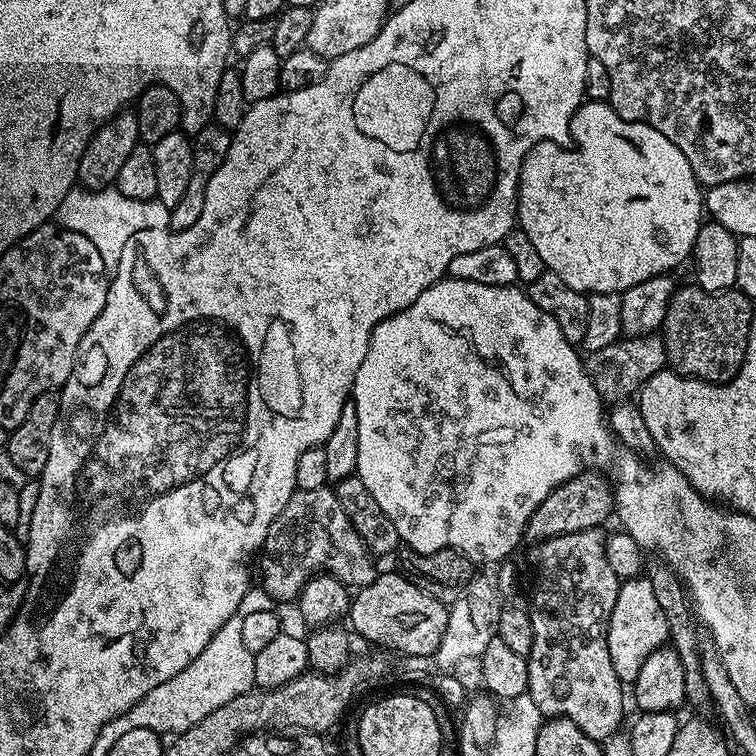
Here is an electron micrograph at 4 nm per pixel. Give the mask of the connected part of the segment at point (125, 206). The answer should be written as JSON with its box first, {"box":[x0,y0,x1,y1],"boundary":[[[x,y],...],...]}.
{"box":[54,186,170,273],"boundary":[[[115,186],[85,190],[73,187],[71,192],[62,198],[54,217],[55,223],[66,230],[74,230],[82,234],[82,238],[90,238],[94,242],[98,254],[102,254],[104,271],[115,273],[118,262],[122,258],[122,250],[138,230],[162,230],[168,228],[170,209],[161,200],[135,200],[126,198]]]}

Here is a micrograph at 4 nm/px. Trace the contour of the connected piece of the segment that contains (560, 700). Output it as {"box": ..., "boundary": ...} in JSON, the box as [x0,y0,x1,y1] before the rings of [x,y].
{"box":[527,528,626,742],"boundary":[[[595,528],[578,530],[574,534],[562,534],[549,540],[541,540],[533,547],[536,549],[529,554],[528,560],[532,563],[533,574],[536,575],[536,585],[532,588],[532,608],[530,607],[532,625],[534,626],[534,646],[527,656],[527,694],[534,700],[542,716],[544,718],[551,718],[553,716],[570,718],[570,722],[574,722],[574,726],[578,726],[578,730],[582,730],[582,734],[590,734],[590,738],[601,742],[608,740],[609,737],[621,729],[622,725],[620,723],[624,720],[624,692],[626,692],[625,685],[621,684],[618,674],[614,674],[614,662],[610,662],[610,646],[608,645],[608,619],[614,610],[614,602],[618,602],[618,590],[622,581],[619,576],[614,574],[614,570],[610,570],[610,562],[606,562],[606,554],[604,553],[606,536],[605,533],[602,533],[603,531]]]}

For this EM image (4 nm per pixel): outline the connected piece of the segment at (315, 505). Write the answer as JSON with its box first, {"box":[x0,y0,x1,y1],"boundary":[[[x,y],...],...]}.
{"box":[259,486,378,602],"boundary":[[[328,486],[294,493],[282,514],[274,518],[259,560],[260,572],[264,575],[262,587],[273,602],[295,601],[304,583],[317,574],[338,578],[349,590],[370,586],[378,575],[372,551],[362,542],[358,530],[354,530],[350,518],[346,518],[346,510],[342,510],[335,491]]]}

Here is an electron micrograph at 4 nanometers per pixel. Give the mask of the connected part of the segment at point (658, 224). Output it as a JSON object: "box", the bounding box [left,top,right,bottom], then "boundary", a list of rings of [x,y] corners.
{"box":[516,100,706,294],"boundary":[[[588,100],[580,105],[580,109],[572,115],[570,140],[571,143],[576,143],[576,148],[564,148],[568,146],[555,140],[543,140],[540,144],[534,145],[530,154],[526,154],[520,171],[520,185],[516,195],[518,227],[538,249],[538,255],[542,257],[545,269],[558,274],[558,278],[562,278],[566,286],[574,286],[574,290],[585,294],[593,292],[622,294],[630,290],[630,286],[638,286],[638,282],[646,282],[646,278],[669,275],[673,271],[671,268],[678,267],[683,260],[687,261],[692,255],[692,247],[698,238],[698,230],[706,212],[706,200],[702,195],[700,181],[697,180],[694,170],[690,170],[690,162],[686,162],[686,154],[682,154],[682,150],[678,150],[678,146],[674,146],[674,142],[670,142],[666,134],[658,134],[654,126],[642,122],[630,122],[622,118],[612,109],[611,103],[602,100]]]}

